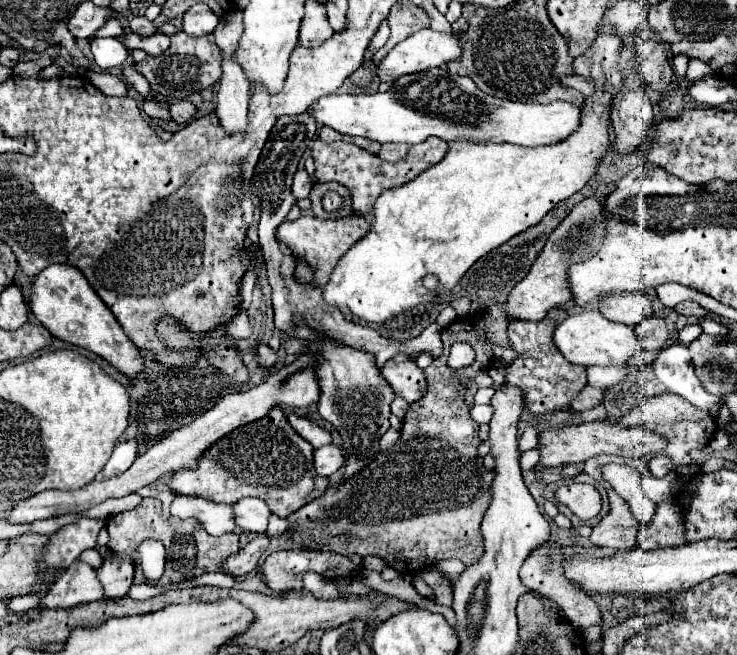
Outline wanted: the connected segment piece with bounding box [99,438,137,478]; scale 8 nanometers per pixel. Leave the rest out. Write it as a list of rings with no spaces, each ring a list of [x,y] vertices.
[[[131,438],[131,440],[125,440],[125,442],[119,442],[113,450],[113,456],[109,458],[109,462],[105,464],[105,468],[101,470],[99,478],[105,478],[105,476],[117,476],[121,472],[125,472],[137,458],[137,440]]]

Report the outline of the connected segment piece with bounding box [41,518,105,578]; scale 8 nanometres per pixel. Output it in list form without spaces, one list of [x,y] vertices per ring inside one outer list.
[[[79,518],[75,524],[69,524],[55,534],[51,534],[51,542],[43,552],[41,562],[41,578],[47,566],[71,566],[79,554],[87,548],[97,546],[97,536],[105,528],[105,520],[99,518]]]

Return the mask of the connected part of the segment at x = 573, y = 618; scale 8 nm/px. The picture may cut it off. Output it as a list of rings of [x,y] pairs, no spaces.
[[[549,540],[547,544],[541,544],[535,552],[531,552],[531,556],[527,556],[527,560],[521,566],[519,576],[521,576],[521,582],[529,590],[535,590],[535,592],[543,594],[545,598],[553,600],[563,610],[565,618],[577,630],[585,630],[587,626],[601,622],[601,612],[591,596],[587,596],[585,592],[579,592],[579,588],[575,588],[575,584],[571,584],[571,580],[567,580],[563,576],[563,556],[565,556],[565,548],[559,542]]]

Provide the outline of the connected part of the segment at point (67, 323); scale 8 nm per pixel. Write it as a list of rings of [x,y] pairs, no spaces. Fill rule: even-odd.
[[[53,264],[37,274],[29,296],[29,306],[37,320],[51,332],[51,336],[101,356],[129,378],[135,378],[143,370],[143,356],[139,348],[123,332],[113,312],[99,300],[83,272],[79,272],[75,266]]]

